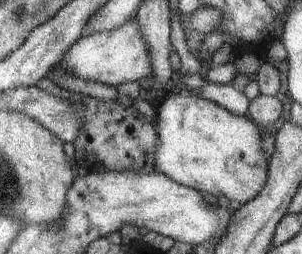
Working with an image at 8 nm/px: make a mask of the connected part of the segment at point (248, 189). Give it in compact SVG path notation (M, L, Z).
M178 93L165 98L157 111L153 120L157 141L155 170L197 191L205 191L215 197L227 197L232 204L247 203L261 191L266 182L268 157L261 145L261 129L250 118L233 115L214 101Z

